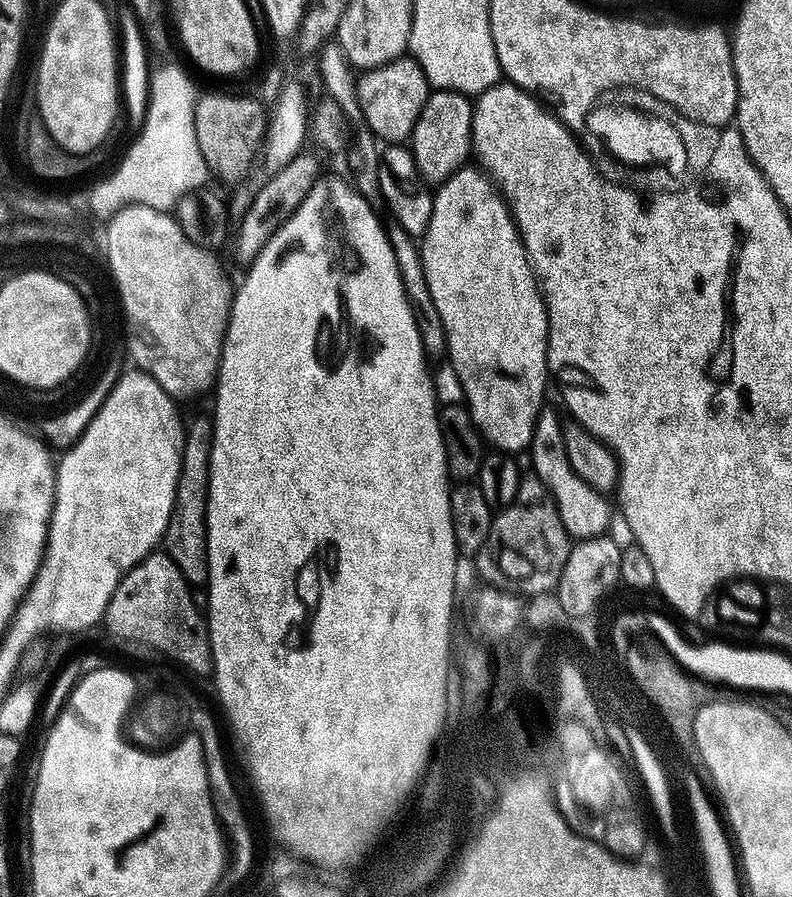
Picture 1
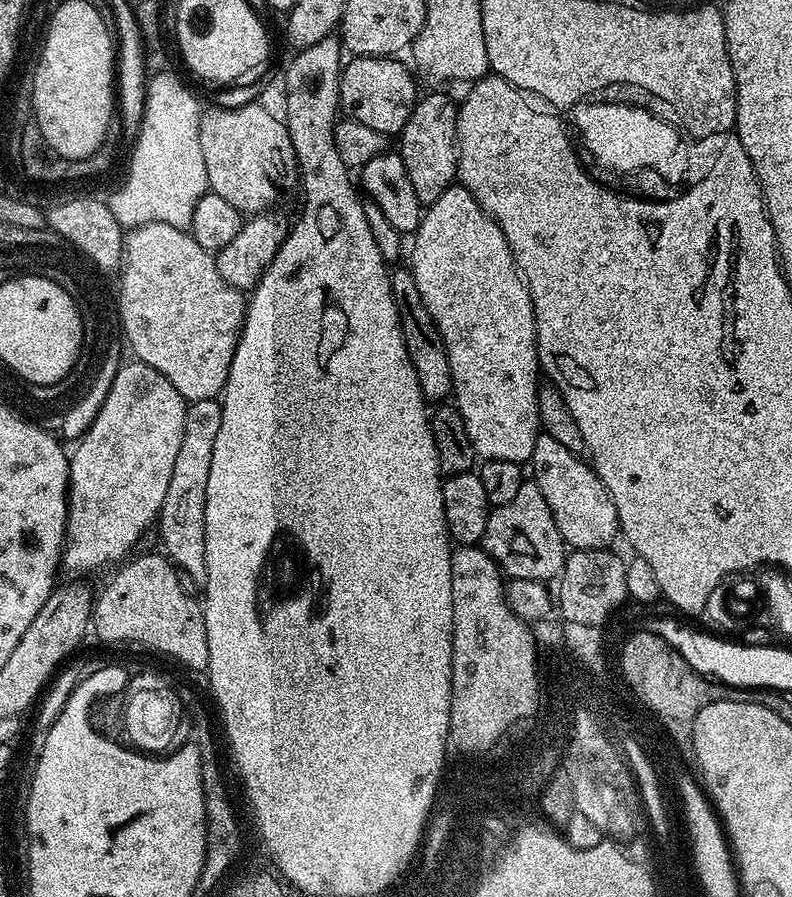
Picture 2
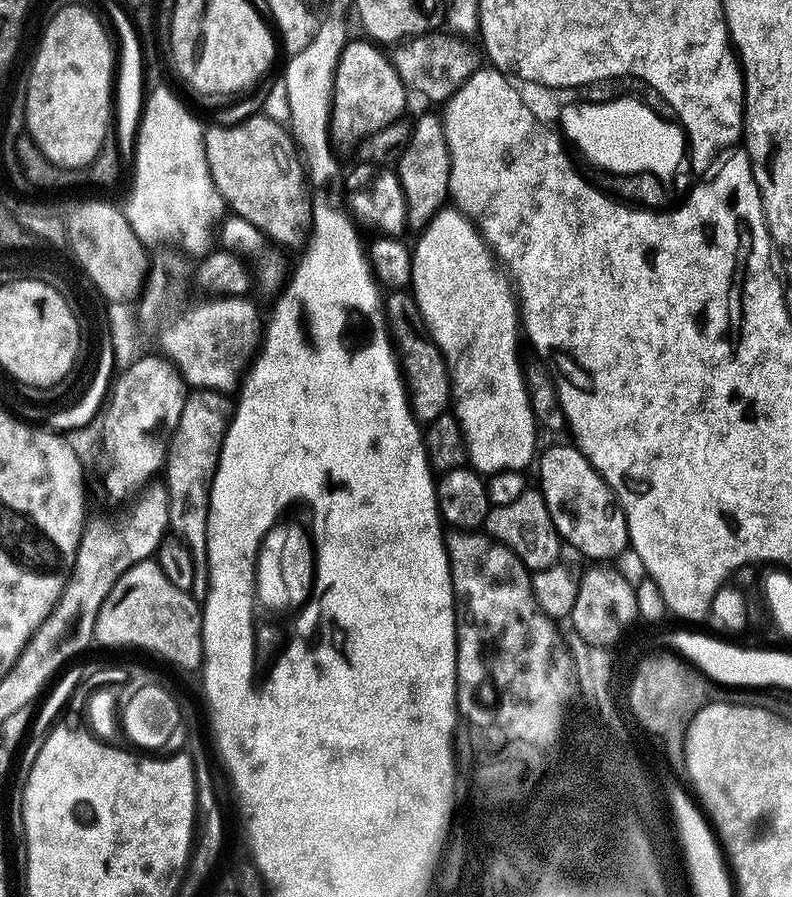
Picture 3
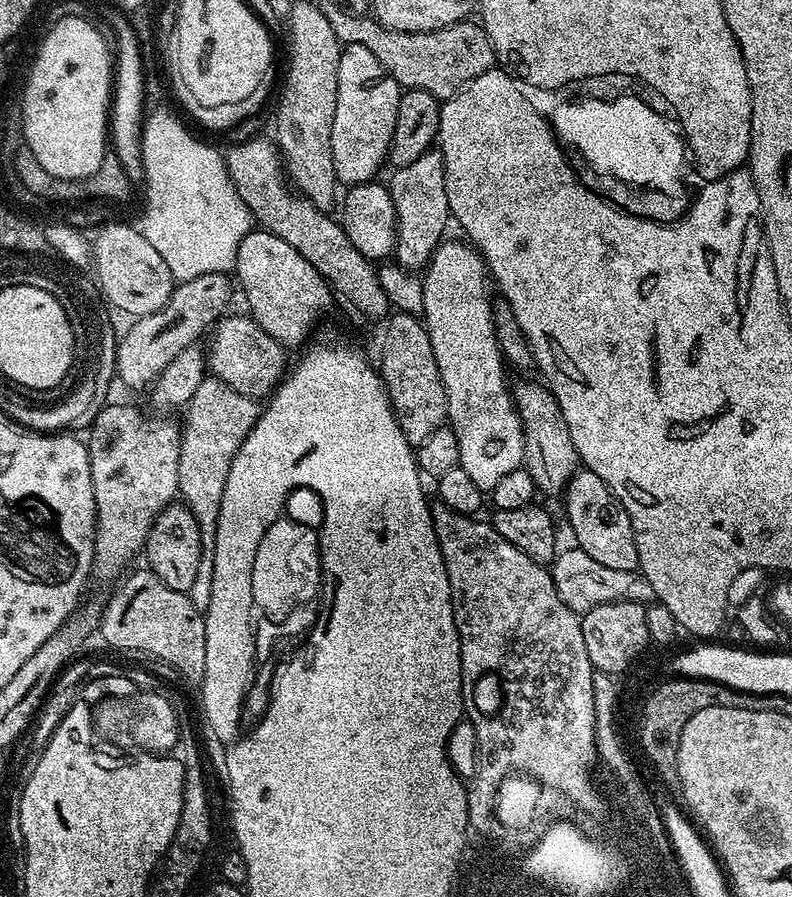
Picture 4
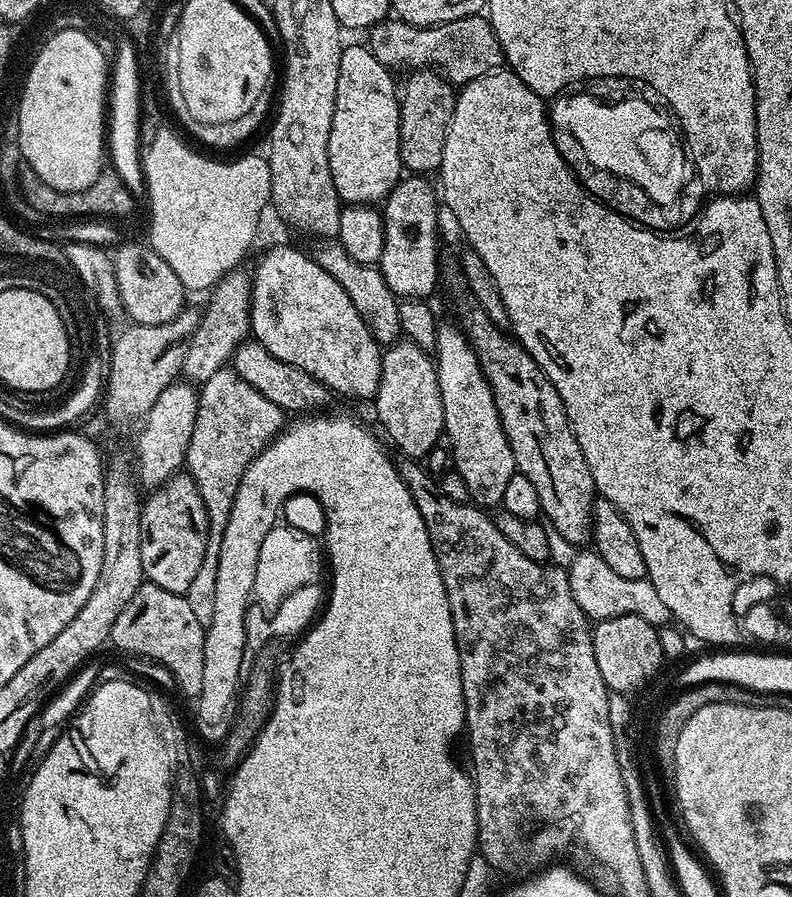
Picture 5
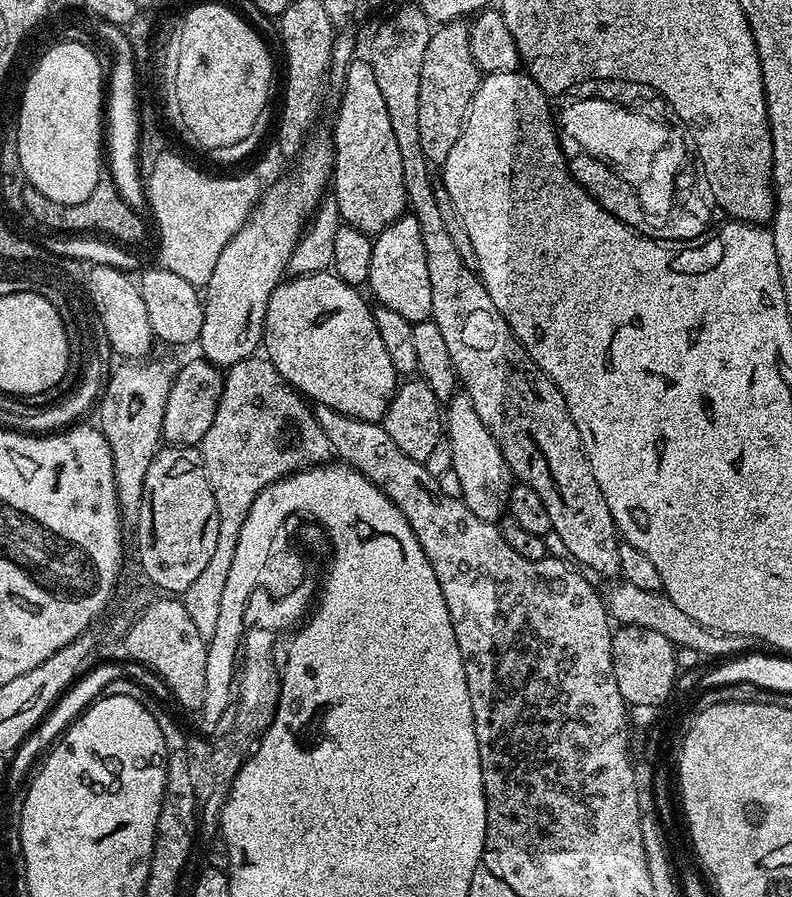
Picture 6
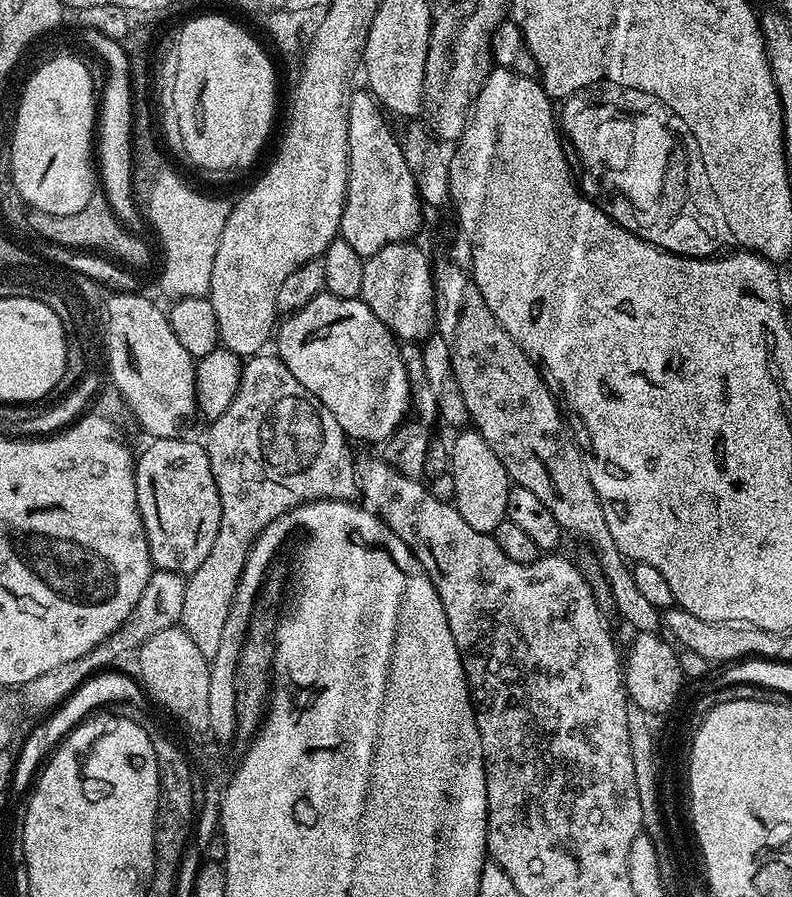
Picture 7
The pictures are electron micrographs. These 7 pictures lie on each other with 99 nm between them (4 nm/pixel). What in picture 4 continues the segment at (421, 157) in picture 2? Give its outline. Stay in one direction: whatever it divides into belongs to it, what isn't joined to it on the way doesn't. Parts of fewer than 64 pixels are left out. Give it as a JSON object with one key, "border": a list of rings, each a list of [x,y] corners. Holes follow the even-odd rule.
{"border":[[[429,150],[422,158],[410,162],[410,166],[402,166],[391,173],[390,191],[394,210],[396,211],[396,247],[394,249],[395,263],[409,270],[427,268],[429,260],[436,252],[436,247],[445,239],[444,227],[450,224],[448,199],[446,198],[446,178],[444,177],[444,156],[439,150]]]}

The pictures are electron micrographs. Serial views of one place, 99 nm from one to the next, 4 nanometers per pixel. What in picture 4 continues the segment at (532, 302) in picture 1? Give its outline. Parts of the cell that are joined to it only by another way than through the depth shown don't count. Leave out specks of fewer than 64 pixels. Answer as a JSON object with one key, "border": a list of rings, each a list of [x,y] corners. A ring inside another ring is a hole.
{"border":[[[451,238],[445,239],[436,247],[436,252],[429,260],[427,268],[423,269],[422,323],[428,329],[430,346],[433,347],[434,359],[441,372],[442,386],[445,387],[448,403],[447,423],[454,430],[454,438],[458,438],[459,468],[470,474],[474,486],[478,486],[480,492],[488,494],[494,486],[498,486],[498,482],[505,474],[510,474],[510,470],[523,465],[524,435],[520,425],[520,415],[516,412],[516,403],[512,401],[510,380],[504,377],[506,361],[500,354],[500,347],[494,334],[490,291],[488,292],[490,276],[486,271],[484,257],[475,247],[464,244],[459,244]]]}

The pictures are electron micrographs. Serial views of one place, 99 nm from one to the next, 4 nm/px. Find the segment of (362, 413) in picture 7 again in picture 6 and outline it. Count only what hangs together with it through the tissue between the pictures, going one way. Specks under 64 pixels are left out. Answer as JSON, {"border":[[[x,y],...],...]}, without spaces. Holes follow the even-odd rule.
{"border":[[[329,270],[319,272],[318,274],[306,274],[305,276],[292,276],[285,279],[270,294],[270,302],[266,310],[266,318],[264,319],[264,338],[262,348],[267,359],[272,361],[272,365],[278,370],[278,374],[287,384],[291,384],[297,392],[303,394],[309,401],[315,402],[317,405],[325,404],[334,410],[338,410],[347,416],[353,416],[359,420],[383,421],[387,408],[391,404],[392,397],[396,393],[398,387],[398,373],[394,370],[394,366],[390,362],[390,354],[386,354],[386,346],[382,346],[382,338],[378,334],[378,326],[372,317],[372,308],[370,304],[360,297],[361,293],[357,289],[352,288],[346,282],[342,282],[336,277],[336,273]]]}

